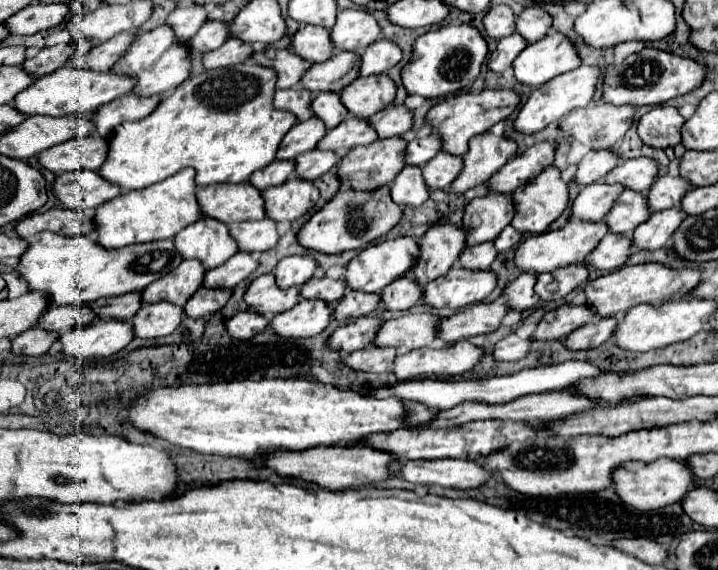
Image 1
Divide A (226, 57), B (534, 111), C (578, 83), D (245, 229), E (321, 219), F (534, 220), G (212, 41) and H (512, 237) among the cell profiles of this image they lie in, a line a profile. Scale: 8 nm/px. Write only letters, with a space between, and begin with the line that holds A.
A
B C
D
E
F
G
H

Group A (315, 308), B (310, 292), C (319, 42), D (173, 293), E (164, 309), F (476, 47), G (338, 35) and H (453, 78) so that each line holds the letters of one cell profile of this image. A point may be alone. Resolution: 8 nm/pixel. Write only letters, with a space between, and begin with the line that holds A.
A
B
C
D
E
F H
G

